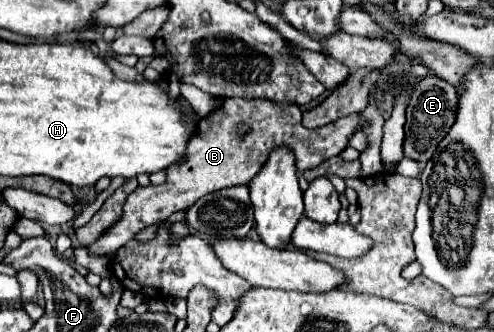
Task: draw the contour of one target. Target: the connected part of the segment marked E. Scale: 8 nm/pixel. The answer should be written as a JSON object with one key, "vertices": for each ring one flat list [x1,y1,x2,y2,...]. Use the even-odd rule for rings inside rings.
{"vertices":[[427,76,421,78,419,84,415,86,409,106,407,106,407,122,405,122,405,156,419,160,419,162,427,162,431,160,433,152,437,150,439,142,447,136,449,128,455,122,455,112,457,112,457,92,455,88,437,78,437,76]]}

